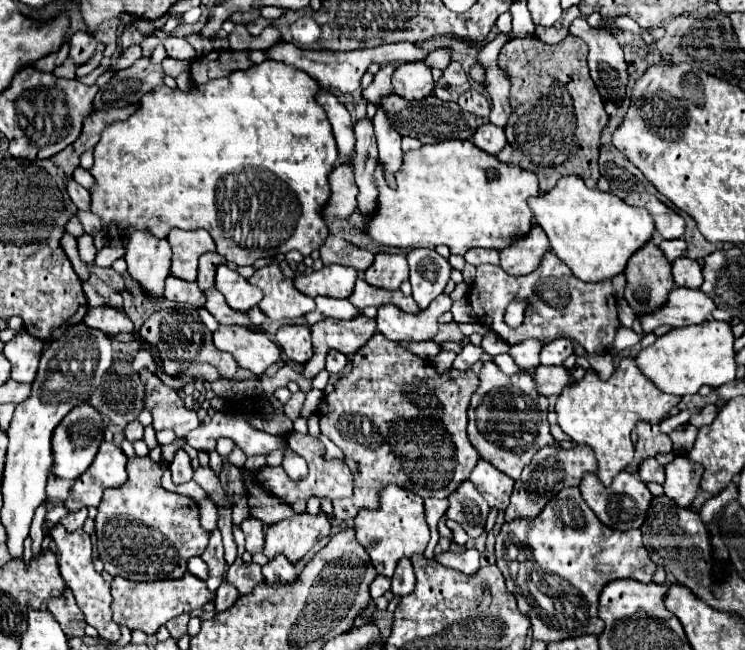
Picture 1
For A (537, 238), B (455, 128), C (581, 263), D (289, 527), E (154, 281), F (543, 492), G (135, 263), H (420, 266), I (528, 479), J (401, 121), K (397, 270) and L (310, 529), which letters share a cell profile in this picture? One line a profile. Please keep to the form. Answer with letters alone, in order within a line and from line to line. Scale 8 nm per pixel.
A
B J
C
D L
E G
F I
H
K

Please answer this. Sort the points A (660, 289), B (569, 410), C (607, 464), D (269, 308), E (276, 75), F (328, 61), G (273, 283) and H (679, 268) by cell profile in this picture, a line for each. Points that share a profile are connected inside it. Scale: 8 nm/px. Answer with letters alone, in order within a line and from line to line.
A
B C
D G
E
F
H

